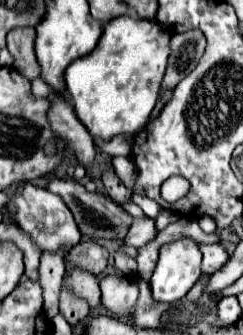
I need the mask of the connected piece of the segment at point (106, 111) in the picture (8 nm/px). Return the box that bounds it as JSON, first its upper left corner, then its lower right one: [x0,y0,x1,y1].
[65,16,169,142]

